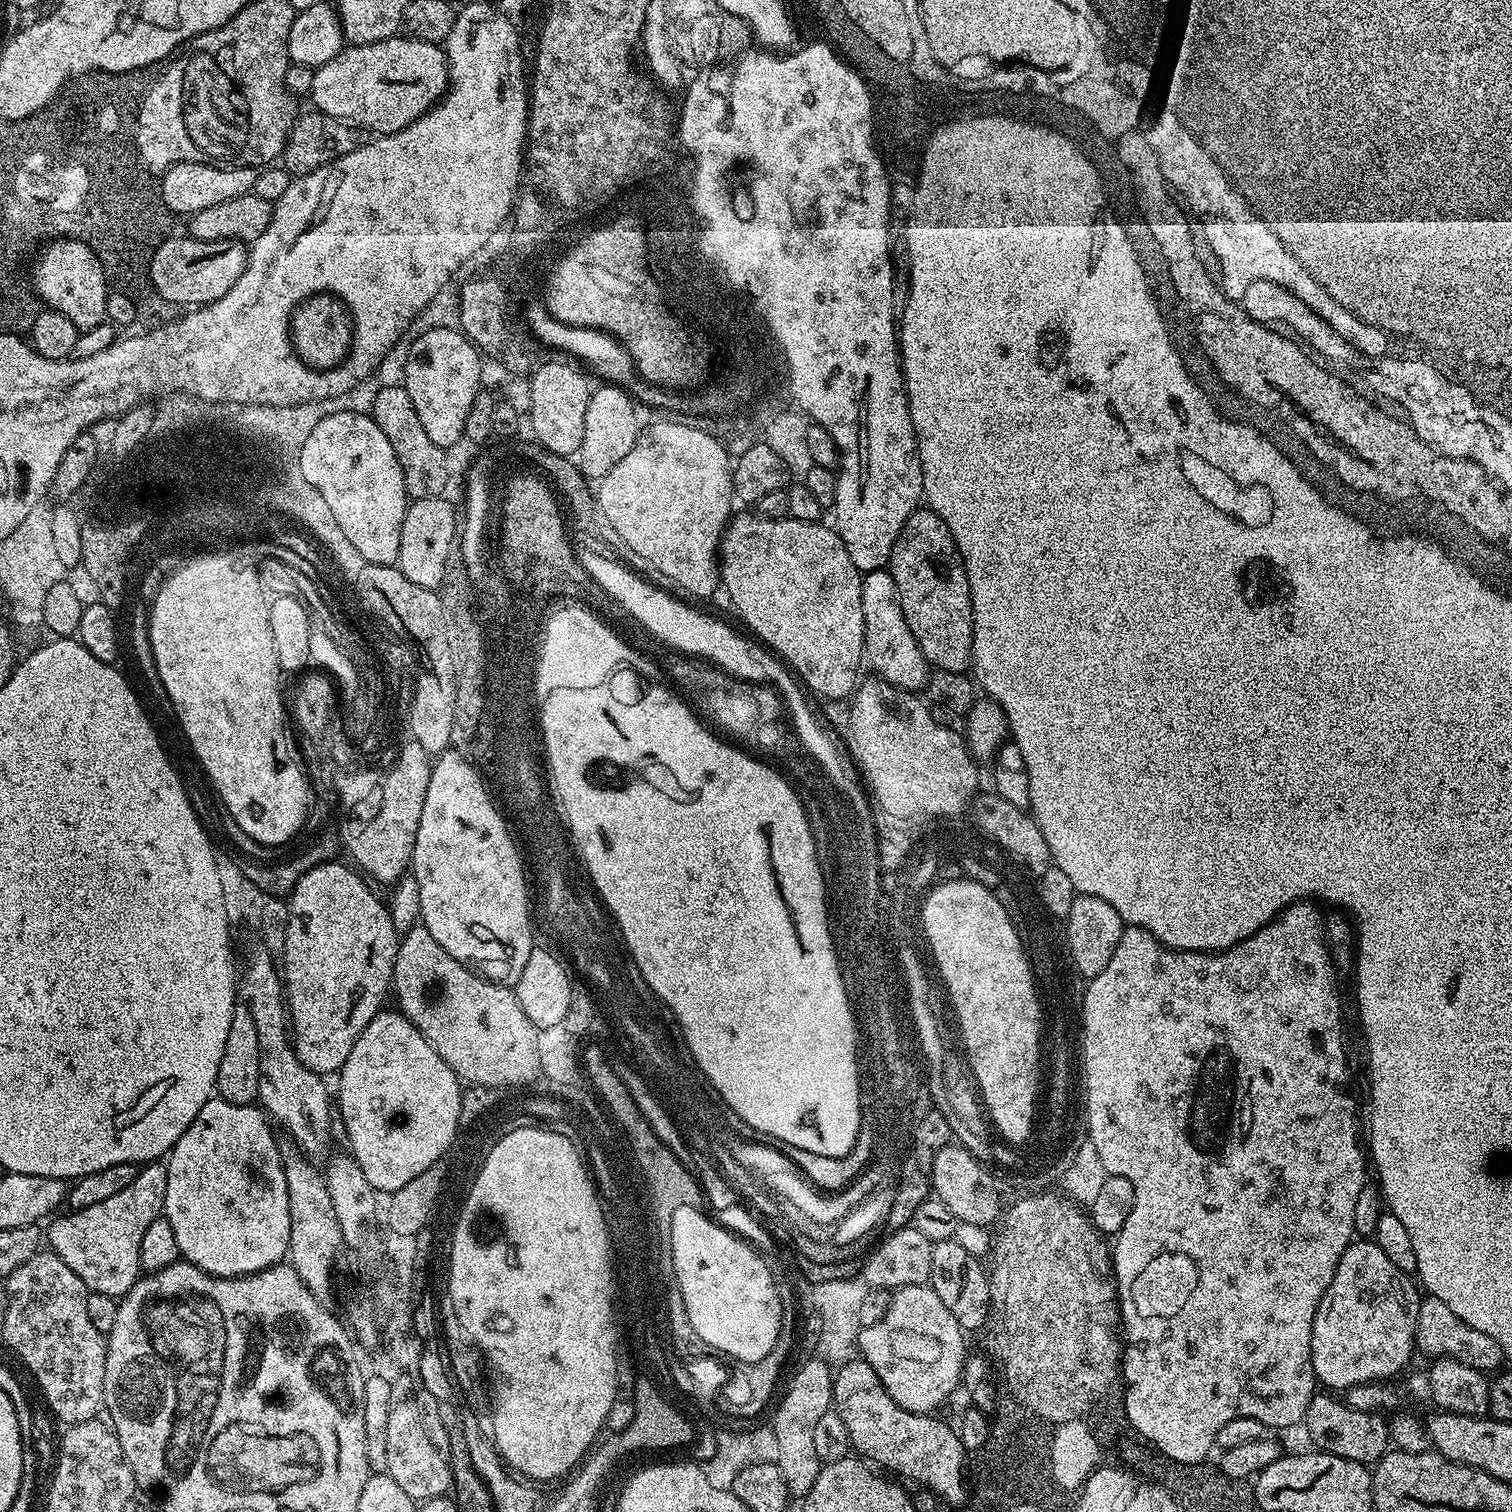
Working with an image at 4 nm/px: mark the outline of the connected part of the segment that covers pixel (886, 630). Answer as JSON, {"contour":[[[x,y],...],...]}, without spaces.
{"contour":[[[887,570],[866,572],[862,576],[862,614],[864,615],[864,656],[872,663],[877,677],[895,688],[920,690],[930,675],[930,665],[906,626],[892,573]]]}

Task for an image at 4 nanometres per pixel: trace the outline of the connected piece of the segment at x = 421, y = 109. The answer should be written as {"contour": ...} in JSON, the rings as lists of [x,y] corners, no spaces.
{"contour":[[[397,34],[391,36],[389,40],[374,42],[373,44],[353,44],[345,47],[344,51],[339,52],[330,62],[326,62],[321,68],[315,69],[312,76],[312,100],[315,111],[325,112],[328,116],[333,116],[339,120],[347,120],[349,124],[357,125],[372,134],[387,134],[397,132],[403,128],[408,128],[410,122],[414,122],[422,114],[426,114],[433,106],[442,99],[448,90],[448,58],[445,49],[439,43],[431,40],[417,40],[408,34]]]}

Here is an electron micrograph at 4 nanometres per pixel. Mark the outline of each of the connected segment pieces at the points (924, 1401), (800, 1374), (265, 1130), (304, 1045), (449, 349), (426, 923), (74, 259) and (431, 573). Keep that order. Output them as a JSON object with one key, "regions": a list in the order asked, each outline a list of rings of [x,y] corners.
{"regions":[[[[928,1284],[906,1285],[895,1289],[891,1293],[888,1306],[884,1309],[883,1316],[878,1322],[861,1327],[858,1337],[858,1352],[870,1366],[874,1366],[874,1374],[882,1382],[886,1394],[911,1412],[923,1412],[932,1414],[936,1407],[947,1401],[948,1395],[954,1389],[961,1387],[966,1349],[964,1350],[966,1334],[954,1322],[954,1314],[946,1310],[942,1298],[934,1294],[934,1290]]],[[[823,1359],[808,1360],[796,1372],[796,1377],[788,1384],[788,1393],[780,1400],[770,1420],[770,1427],[778,1438],[778,1470],[788,1487],[792,1498],[803,1498],[814,1486],[822,1467],[818,1453],[814,1450],[814,1426],[833,1407],[833,1369]]],[[[213,1098],[198,1110],[198,1118],[190,1122],[188,1129],[178,1138],[176,1145],[166,1156],[166,1198],[162,1213],[174,1229],[174,1242],[178,1242],[181,1257],[187,1263],[198,1266],[211,1276],[248,1276],[252,1272],[261,1272],[270,1266],[281,1263],[287,1257],[290,1242],[290,1198],[286,1194],[286,1174],[282,1170],[278,1136],[272,1133],[273,1125],[269,1117],[255,1103],[235,1104],[219,1098]]],[[[336,863],[311,868],[287,897],[289,926],[282,963],[290,1035],[296,1053],[302,1066],[323,1077],[327,1077],[328,1072],[339,1073],[346,1058],[350,1058],[350,1050],[354,1050],[354,1042],[358,1042],[358,1034],[362,1034],[385,1007],[384,995],[389,995],[394,962],[400,949],[400,936],[391,921],[389,905],[372,893],[373,885],[355,867]]],[[[455,327],[426,330],[407,345],[402,383],[410,394],[410,402],[414,402],[414,410],[418,410],[418,419],[427,436],[440,448],[451,450],[465,439],[467,415],[482,388],[480,359],[476,345]]],[[[449,750],[439,753],[429,776],[426,806],[422,806],[422,822],[418,822],[410,865],[421,899],[422,926],[430,930],[434,942],[438,942],[450,958],[465,964],[471,972],[477,972],[495,984],[514,986],[518,978],[522,978],[522,970],[526,970],[526,958],[530,958],[534,941],[532,920],[528,917],[530,893],[526,884],[520,884],[520,864],[516,864],[516,852],[512,852],[516,841],[509,821],[502,815],[481,773],[471,760],[459,752]]],[[[52,238],[44,245],[44,249],[41,247],[35,253],[36,265],[32,268],[31,287],[35,295],[44,304],[48,303],[45,305],[51,311],[66,314],[80,332],[89,332],[94,326],[105,323],[110,280],[94,250],[80,240],[67,238]]],[[[431,496],[430,498],[422,498],[421,500],[412,500],[406,511],[404,511],[404,517],[402,518],[402,534],[400,535],[400,541],[398,542],[398,558],[396,564],[402,574],[406,574],[406,578],[410,578],[410,582],[418,582],[418,586],[423,588],[432,588],[433,586],[440,586],[444,580],[444,575],[448,572],[448,559],[452,556],[452,548],[454,552],[454,545],[458,540],[458,514],[456,518],[456,512],[452,509],[452,504],[448,500],[444,500],[440,496]]]]}

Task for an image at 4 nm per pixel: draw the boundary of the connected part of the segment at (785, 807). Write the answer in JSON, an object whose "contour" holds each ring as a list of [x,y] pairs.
{"contour":[[[624,675],[616,676],[616,680],[603,684],[603,688],[594,689],[590,694],[562,694],[552,696],[548,705],[544,707],[544,732],[548,732],[548,752],[552,759],[552,776],[556,784],[556,792],[560,792],[562,807],[568,808],[568,820],[572,823],[572,832],[576,832],[576,840],[580,840],[580,848],[584,848],[584,856],[588,856],[588,864],[592,864],[592,876],[596,876],[596,884],[600,884],[602,895],[608,896],[608,904],[616,908],[616,917],[620,924],[624,924],[624,933],[628,936],[628,944],[632,944],[631,952],[636,952],[638,970],[642,978],[649,984],[655,997],[663,1007],[672,1011],[676,1024],[680,1027],[682,1043],[684,1046],[696,1052],[696,1060],[704,1064],[704,1072],[716,1080],[716,1088],[728,1096],[732,1108],[736,1108],[736,1119],[741,1125],[749,1124],[756,1132],[764,1136],[773,1136],[781,1140],[781,1145],[797,1148],[798,1150],[810,1150],[810,1154],[822,1154],[826,1158],[838,1158],[850,1154],[858,1138],[859,1126],[859,1100],[857,1099],[857,1085],[860,1083],[860,1072],[852,1072],[852,1023],[848,1020],[848,1008],[844,1004],[844,992],[840,992],[840,976],[836,976],[836,960],[832,960],[832,948],[828,948],[828,932],[824,932],[824,908],[820,908],[820,876],[818,865],[814,859],[812,840],[808,837],[808,824],[804,824],[804,816],[800,816],[802,802],[796,801],[793,792],[784,788],[783,782],[772,776],[760,764],[752,764],[752,760],[744,760],[736,752],[731,752],[730,744],[716,742],[708,732],[701,731],[697,724],[688,724],[684,712],[680,712],[674,706],[674,699],[668,695],[668,690],[662,686],[646,685],[639,683],[635,678]]]}

